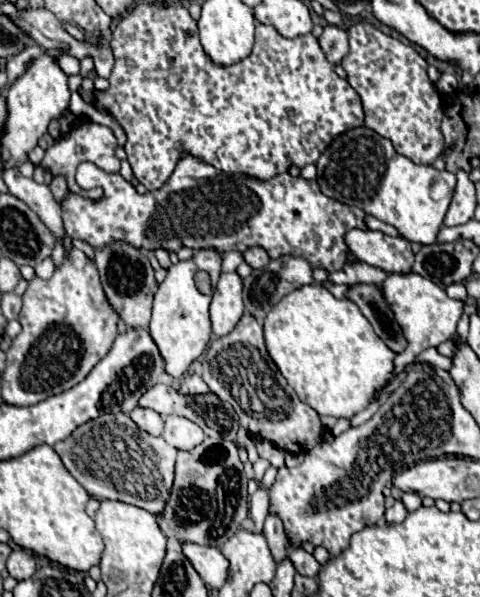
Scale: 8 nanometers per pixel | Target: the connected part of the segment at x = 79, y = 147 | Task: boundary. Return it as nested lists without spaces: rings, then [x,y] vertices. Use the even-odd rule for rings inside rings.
[[[86,121],[86,123],[80,123],[78,127],[72,127],[72,131],[66,137],[62,137],[56,145],[46,149],[46,157],[42,159],[40,165],[50,167],[52,175],[66,175],[68,189],[72,193],[82,195],[82,189],[74,181],[74,173],[76,173],[78,163],[90,161],[90,163],[98,165],[102,171],[106,171],[106,173],[118,173],[120,171],[120,159],[116,157],[114,149],[116,149],[116,137],[114,137],[112,129],[104,127],[104,125],[98,125],[98,123],[92,123],[92,121]]]

